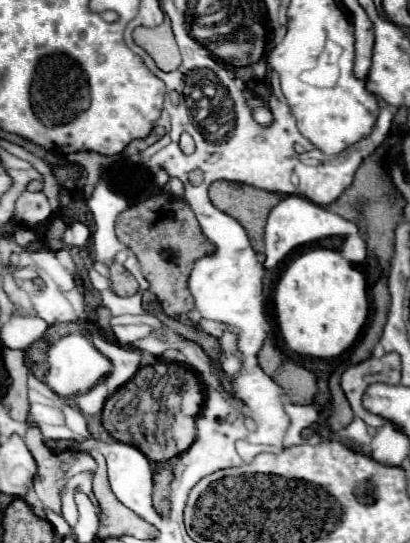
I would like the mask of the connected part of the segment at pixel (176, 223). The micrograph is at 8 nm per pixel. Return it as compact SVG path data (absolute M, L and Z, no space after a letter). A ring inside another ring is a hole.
M158 192L144 202L132 204L126 208L126 212L120 214L116 222L116 236L126 248L136 254L150 290L158 296L168 316L180 316L194 308L194 298L186 286L190 268L198 256L214 252L214 248L206 244L206 238L194 220L192 208L182 198Z

